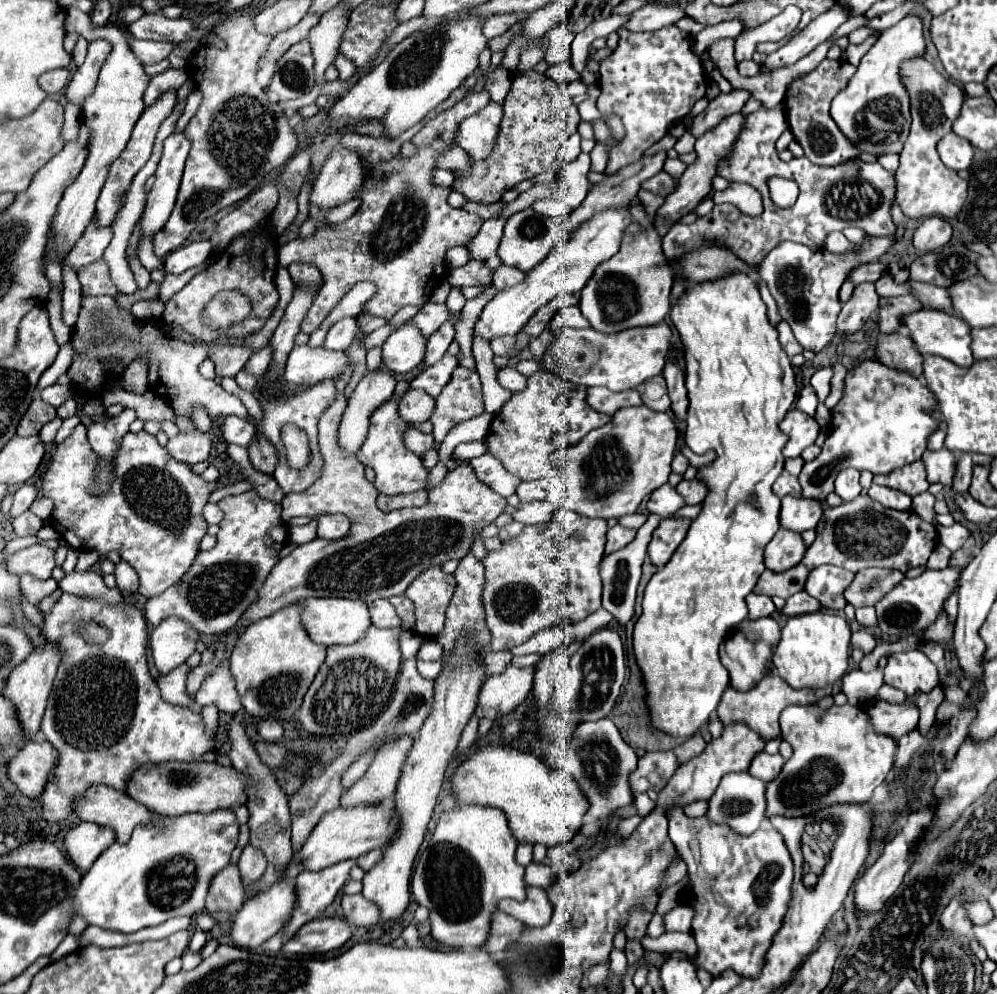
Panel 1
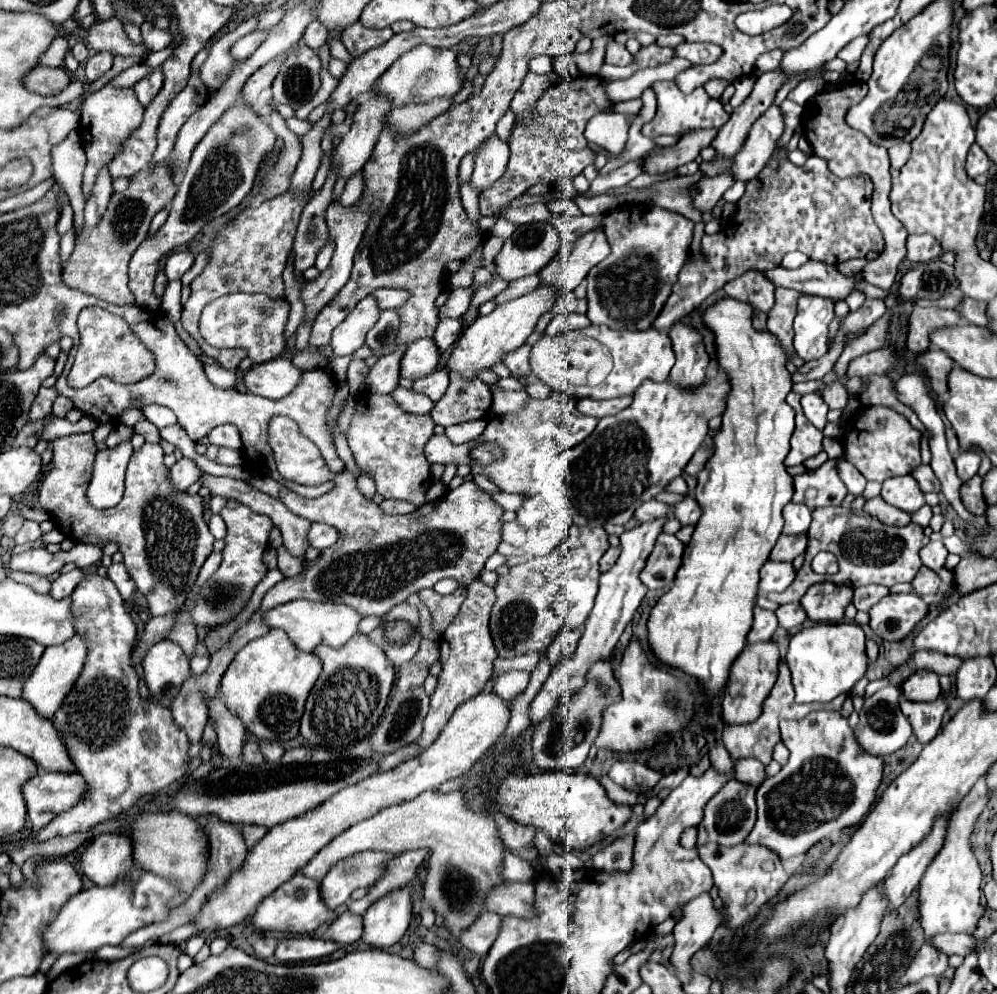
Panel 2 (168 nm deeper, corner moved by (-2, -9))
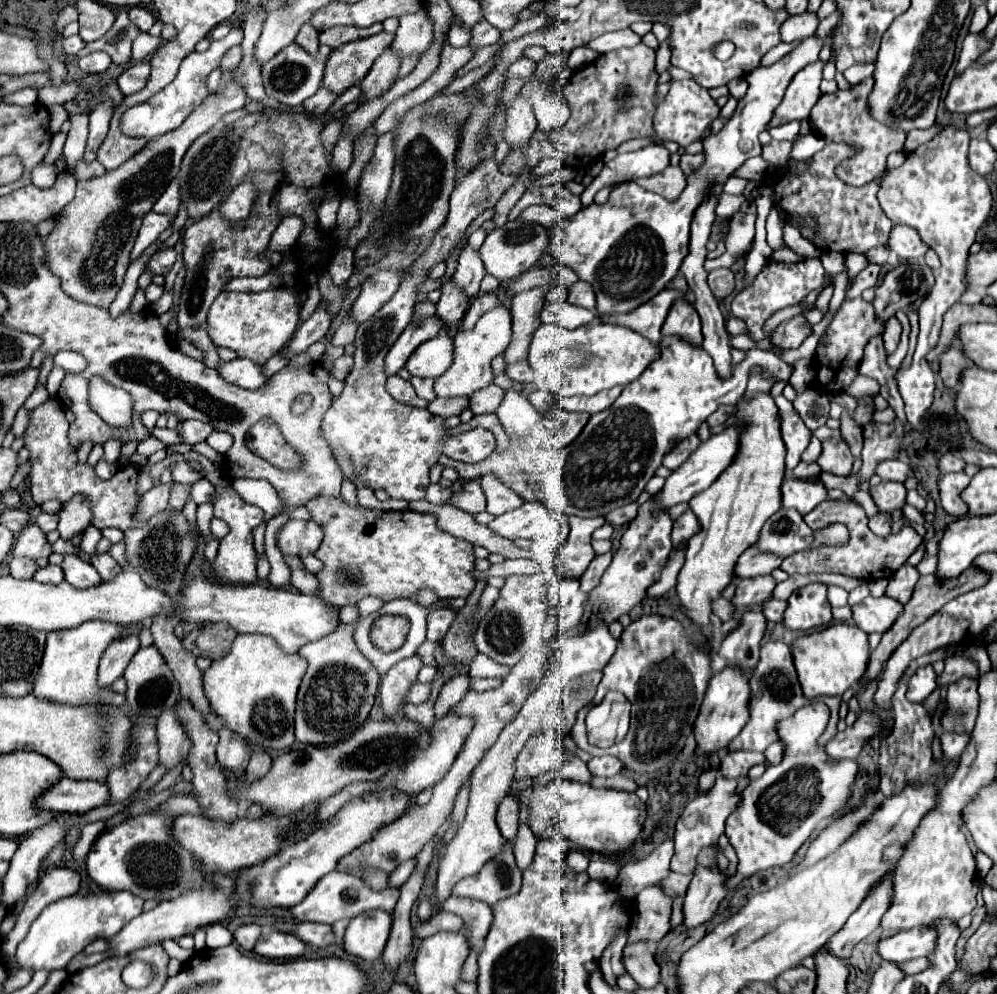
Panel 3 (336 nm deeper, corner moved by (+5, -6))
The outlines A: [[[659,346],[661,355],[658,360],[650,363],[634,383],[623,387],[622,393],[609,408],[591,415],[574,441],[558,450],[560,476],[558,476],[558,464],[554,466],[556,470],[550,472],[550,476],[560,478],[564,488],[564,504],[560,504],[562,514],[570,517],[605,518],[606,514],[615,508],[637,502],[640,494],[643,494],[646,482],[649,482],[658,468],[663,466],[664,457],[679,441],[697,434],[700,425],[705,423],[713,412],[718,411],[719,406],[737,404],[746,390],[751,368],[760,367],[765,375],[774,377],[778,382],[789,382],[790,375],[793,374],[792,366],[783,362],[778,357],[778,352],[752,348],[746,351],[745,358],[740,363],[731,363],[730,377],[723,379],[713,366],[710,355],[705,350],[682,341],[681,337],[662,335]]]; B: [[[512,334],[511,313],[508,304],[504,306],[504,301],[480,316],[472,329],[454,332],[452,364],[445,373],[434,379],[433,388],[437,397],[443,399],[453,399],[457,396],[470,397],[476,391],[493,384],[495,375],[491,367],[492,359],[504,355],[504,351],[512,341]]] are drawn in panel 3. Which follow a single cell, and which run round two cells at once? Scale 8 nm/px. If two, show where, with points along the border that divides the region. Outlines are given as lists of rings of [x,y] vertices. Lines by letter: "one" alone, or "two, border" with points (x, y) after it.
A: one
B: one

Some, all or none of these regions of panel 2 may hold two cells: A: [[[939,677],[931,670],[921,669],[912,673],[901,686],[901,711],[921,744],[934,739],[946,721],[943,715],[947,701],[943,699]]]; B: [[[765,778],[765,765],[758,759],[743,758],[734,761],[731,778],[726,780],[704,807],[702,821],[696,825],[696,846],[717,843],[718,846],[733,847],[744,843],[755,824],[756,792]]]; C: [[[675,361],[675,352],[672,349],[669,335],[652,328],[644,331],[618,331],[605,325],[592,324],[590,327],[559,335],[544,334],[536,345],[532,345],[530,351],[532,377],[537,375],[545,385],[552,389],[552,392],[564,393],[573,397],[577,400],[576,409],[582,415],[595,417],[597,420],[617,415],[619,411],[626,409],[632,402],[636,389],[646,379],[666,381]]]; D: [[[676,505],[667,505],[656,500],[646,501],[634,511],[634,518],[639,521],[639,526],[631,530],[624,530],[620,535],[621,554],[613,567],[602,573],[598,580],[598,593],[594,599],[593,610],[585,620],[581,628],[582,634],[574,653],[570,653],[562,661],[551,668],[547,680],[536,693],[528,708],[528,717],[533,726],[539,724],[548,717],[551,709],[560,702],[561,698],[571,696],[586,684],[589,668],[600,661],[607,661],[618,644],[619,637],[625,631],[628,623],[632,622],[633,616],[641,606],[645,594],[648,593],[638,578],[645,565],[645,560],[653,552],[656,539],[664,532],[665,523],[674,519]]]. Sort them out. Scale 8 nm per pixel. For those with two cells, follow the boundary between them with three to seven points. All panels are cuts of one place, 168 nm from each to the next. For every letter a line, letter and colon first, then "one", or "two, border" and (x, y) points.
A: two, border (942, 695), (940, 694), (928, 701), (913, 701), (906, 697), (902, 698)
B: two, border (731, 777), (744, 782), (757, 786)
C: two, border (631, 396), (625, 395), (604, 399), (582, 397), (577, 400)
D: two, border (670, 505), (663, 516), (640, 524)

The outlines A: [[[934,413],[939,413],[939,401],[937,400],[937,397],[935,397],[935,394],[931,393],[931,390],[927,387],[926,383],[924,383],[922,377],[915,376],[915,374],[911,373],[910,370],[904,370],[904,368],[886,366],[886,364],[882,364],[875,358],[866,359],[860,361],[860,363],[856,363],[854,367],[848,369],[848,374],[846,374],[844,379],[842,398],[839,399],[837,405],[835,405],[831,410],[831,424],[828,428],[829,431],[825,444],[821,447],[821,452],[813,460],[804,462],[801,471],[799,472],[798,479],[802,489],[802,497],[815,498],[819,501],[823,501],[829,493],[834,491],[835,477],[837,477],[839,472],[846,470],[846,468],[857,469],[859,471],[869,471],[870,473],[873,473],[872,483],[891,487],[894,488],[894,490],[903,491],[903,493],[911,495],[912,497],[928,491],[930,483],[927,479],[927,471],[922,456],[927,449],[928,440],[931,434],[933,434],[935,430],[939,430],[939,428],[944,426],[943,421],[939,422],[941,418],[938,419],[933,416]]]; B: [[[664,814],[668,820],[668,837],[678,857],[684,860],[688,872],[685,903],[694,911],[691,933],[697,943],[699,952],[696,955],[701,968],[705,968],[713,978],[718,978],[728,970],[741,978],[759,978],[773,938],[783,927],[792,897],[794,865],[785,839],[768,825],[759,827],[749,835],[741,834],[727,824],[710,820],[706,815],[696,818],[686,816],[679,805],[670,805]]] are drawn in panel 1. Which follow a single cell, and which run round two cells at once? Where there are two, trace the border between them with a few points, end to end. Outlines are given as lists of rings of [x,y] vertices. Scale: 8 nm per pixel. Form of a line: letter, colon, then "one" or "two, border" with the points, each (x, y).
A: two, border (921, 459), (917, 458), (892, 469), (888, 473), (873, 475)
B: one

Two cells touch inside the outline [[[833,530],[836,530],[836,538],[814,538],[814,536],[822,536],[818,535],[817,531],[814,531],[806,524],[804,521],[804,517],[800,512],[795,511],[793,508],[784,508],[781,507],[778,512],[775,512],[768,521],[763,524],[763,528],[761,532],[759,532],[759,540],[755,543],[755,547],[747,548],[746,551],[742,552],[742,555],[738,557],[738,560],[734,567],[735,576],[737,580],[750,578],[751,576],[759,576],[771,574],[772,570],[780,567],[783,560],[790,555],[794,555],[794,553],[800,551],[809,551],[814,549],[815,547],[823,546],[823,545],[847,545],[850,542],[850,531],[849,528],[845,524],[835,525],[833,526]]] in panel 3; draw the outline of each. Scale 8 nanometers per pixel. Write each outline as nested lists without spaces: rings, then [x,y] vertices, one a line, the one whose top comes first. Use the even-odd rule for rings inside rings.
[[[781,507],[778,512],[775,512],[768,521],[763,524],[761,532],[759,532],[759,540],[755,543],[755,547],[759,551],[771,552],[773,555],[786,557],[794,555],[794,553],[800,551],[809,551],[815,547],[823,545],[847,545],[850,542],[850,531],[845,524],[833,526],[833,530],[836,530],[836,538],[814,538],[818,535],[817,531],[814,531],[806,524],[804,517],[800,512],[795,511],[793,508]]]
[[[757,547],[747,548],[738,557],[734,567],[737,580],[771,574],[772,570],[780,567],[784,558],[773,555],[771,552],[759,551]]]

